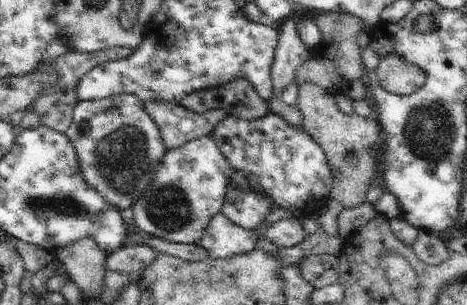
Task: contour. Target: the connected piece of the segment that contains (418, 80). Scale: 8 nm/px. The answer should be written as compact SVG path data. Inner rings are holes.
M399 54L385 55L379 62L376 72L381 88L398 95L410 95L425 84L425 73L419 66L409 64Z

